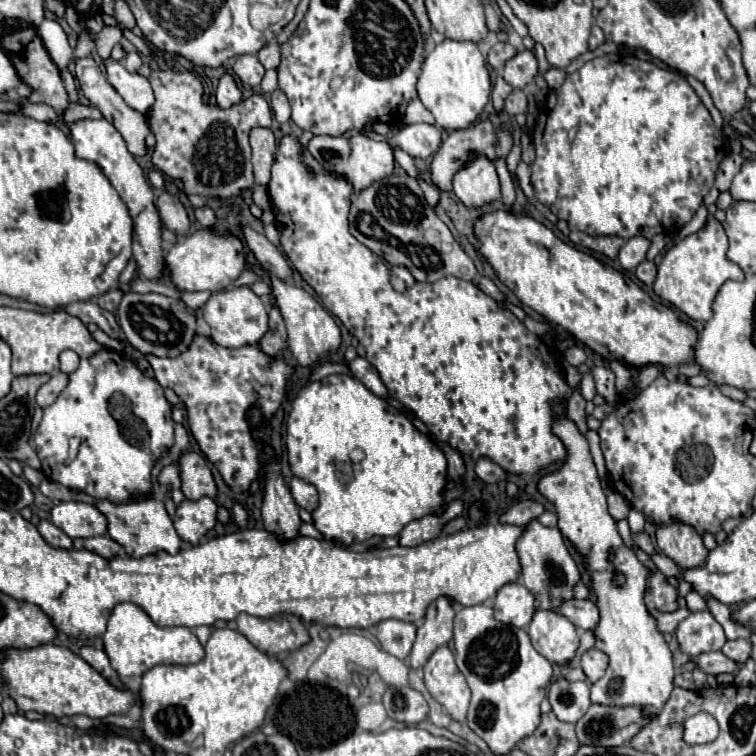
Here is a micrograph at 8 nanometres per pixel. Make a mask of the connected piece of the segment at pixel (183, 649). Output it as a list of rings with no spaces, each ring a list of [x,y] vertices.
[[[118,604],[110,618],[108,630],[102,636],[104,650],[110,658],[112,668],[122,676],[142,676],[146,670],[158,664],[196,664],[204,658],[204,648],[196,634],[186,626],[156,626],[150,616],[136,604]]]

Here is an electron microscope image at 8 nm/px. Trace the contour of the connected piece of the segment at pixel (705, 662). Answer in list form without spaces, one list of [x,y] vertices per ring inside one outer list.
[[[708,652],[704,656],[694,658],[694,662],[698,662],[698,668],[704,670],[706,674],[722,674],[722,672],[736,672],[740,670],[744,664],[730,660],[728,656],[724,656],[722,652]]]

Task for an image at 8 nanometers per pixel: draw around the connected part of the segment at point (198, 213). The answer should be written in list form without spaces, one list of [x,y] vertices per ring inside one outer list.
[[[208,206],[194,208],[194,212],[197,220],[200,220],[200,224],[204,228],[212,228],[214,226],[216,216],[214,216],[214,212]]]

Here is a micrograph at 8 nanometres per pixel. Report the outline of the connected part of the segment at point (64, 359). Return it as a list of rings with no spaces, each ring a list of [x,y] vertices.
[[[64,350],[64,352],[60,354],[60,372],[64,372],[64,374],[74,372],[78,362],[80,362],[80,356],[78,356],[74,350]]]

